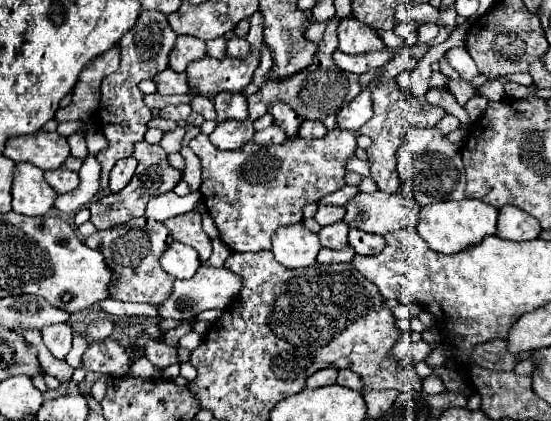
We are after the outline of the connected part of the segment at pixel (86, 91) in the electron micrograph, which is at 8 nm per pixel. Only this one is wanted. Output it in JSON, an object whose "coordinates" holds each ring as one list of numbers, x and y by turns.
{"coordinates":[[114,45,100,57,96,57,79,75,72,93,72,103,66,109,58,109,54,119,62,121,86,121,100,103,100,85,106,75,113,73,120,65,120,49]]}

